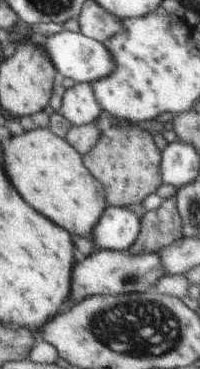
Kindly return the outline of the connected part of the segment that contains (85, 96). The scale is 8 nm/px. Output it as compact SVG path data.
M77 83L63 95L60 114L73 125L88 125L103 111L95 98L91 83Z

